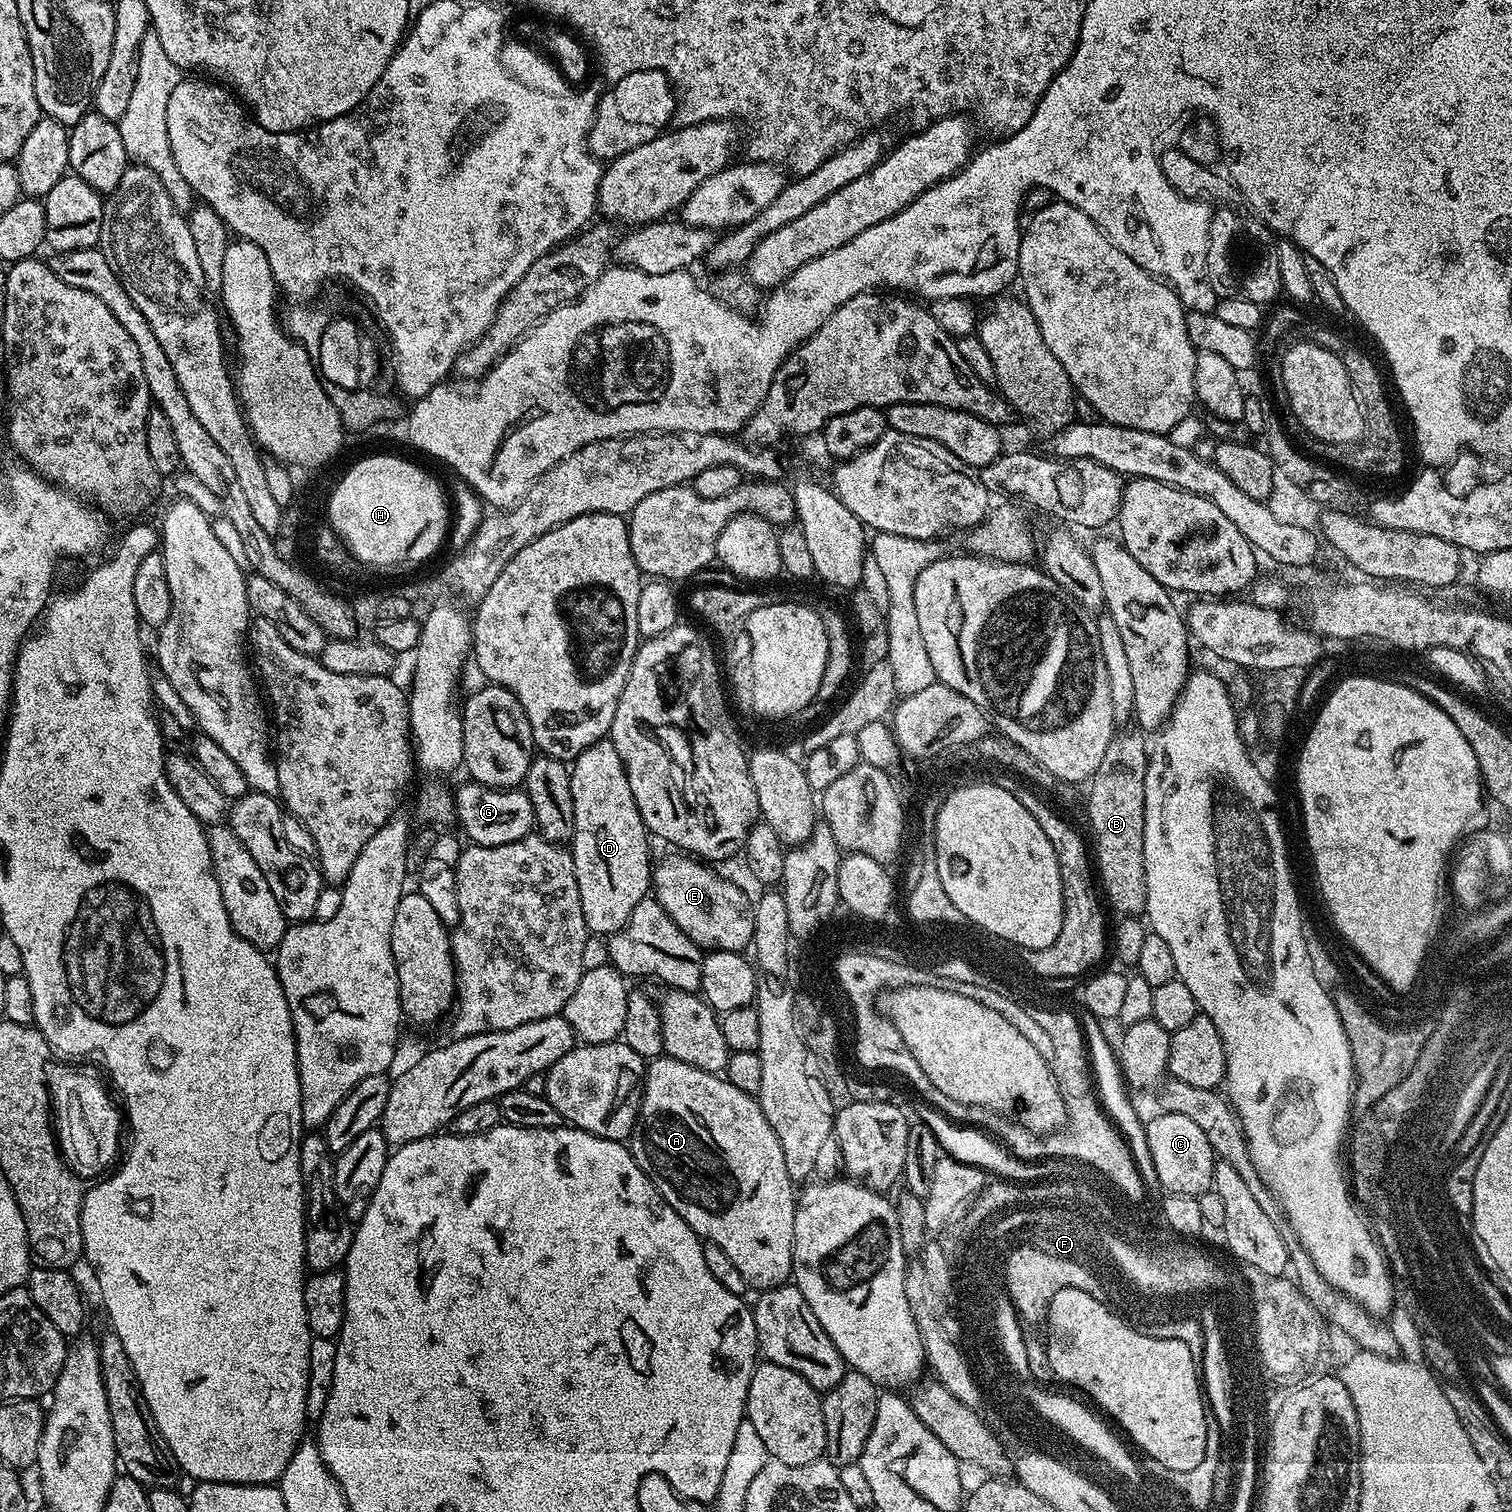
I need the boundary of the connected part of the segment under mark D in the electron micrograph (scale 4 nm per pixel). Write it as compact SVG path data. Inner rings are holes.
M611 739L599 740L594 746L582 750L576 759L571 761L570 794L574 798L574 834L570 841L570 851L574 862L574 874L578 882L578 894L582 898L582 914L586 918L589 933L607 938L617 932L634 914L634 906L642 902L650 892L652 883L653 861L648 861L648 840L650 833L644 827L630 794L630 782L618 750L614 750Z

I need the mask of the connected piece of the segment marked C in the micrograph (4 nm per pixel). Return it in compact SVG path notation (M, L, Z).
M1161 1111L1147 1121L1144 1133L1146 1146L1150 1146L1150 1158L1154 1158L1154 1170L1158 1170L1158 1182L1165 1193L1190 1195L1199 1198L1204 1192L1213 1191L1212 1179L1218 1163L1205 1130L1178 1113Z

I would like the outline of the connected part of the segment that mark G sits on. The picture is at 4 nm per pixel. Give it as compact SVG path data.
M467 782L454 792L454 816L460 820L460 828L469 836L469 841L478 846L506 846L506 842L518 842L533 831L536 815L530 806L530 798L520 788L488 788L484 784Z

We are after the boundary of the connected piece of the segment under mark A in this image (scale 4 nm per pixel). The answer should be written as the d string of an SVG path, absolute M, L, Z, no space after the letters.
M657 1056L647 1065L644 1074L644 1091L640 1093L640 1109L636 1115L636 1124L632 1127L630 1151L638 1166L648 1175L650 1182L662 1194L662 1198L676 1211L694 1230L701 1241L719 1246L727 1254L730 1262L738 1269L738 1274L746 1278L746 1282L756 1290L777 1288L779 1284L789 1283L792 1274L792 1243L794 1242L794 1214L798 1203L798 1192L794 1187L792 1176L786 1170L786 1158L782 1158L782 1146L778 1142L778 1134L770 1130L770 1122L766 1122L766 1114L762 1114L760 1101L751 1092L738 1090L723 1075L698 1070L698 1066L690 1066L686 1062L678 1062L673 1056Z

